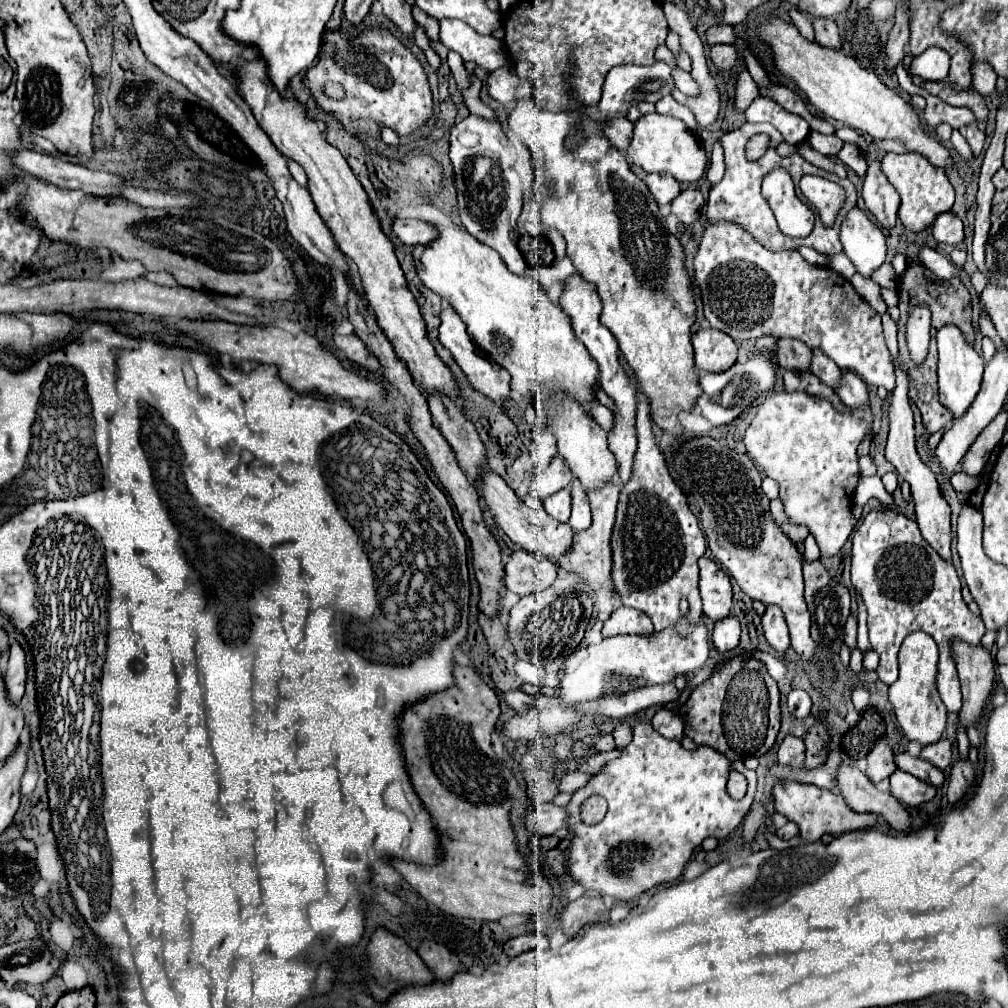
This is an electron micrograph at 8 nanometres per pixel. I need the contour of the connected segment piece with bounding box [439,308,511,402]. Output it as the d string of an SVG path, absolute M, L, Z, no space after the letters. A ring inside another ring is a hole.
M445 308L443 314L441 314L439 342L451 352L457 366L465 372L467 382L471 384L471 388L475 388L479 394L483 394L483 396L487 396L489 400L495 400L495 402L505 402L511 396L511 386L509 386L511 376L509 376L509 372L505 368L501 368L499 364L491 362L487 356L483 356L485 352L469 338L469 334L465 332L465 324L461 322L461 318L457 316L457 312L453 308Z

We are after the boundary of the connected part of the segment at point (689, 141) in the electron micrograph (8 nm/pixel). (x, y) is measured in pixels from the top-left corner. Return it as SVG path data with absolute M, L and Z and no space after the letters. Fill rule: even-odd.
M647 114L635 122L633 138L629 148L625 150L633 164L641 166L645 172L669 172L679 182L697 182L705 172L705 150L699 146L693 132L685 128L679 118L665 116L665 114Z

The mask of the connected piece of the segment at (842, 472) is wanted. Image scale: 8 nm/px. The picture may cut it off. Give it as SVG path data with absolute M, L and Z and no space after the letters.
M771 392L759 406L751 426L745 432L743 442L747 448L747 456L755 460L755 468L759 468L763 476L777 480L779 500L783 502L789 522L809 528L811 536L817 540L821 556L835 556L855 530L857 518L853 516L853 492L861 478L857 464L857 446L865 438L869 428L869 408L841 414L827 400L807 396L805 392Z

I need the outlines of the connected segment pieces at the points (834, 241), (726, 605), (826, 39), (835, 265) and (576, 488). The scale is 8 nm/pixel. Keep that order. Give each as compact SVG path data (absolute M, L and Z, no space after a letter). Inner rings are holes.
M745 122L743 128L739 128L739 130L735 130L735 132L729 132L729 134L723 134L723 136L719 138L719 142L721 142L721 146L723 146L723 150L725 150L725 176L723 176L723 180L721 180L719 184L715 184L715 186L709 190L709 198L707 198L707 218L709 218L711 222L715 222L715 220L737 222L737 224L741 224L745 230L749 230L749 232L755 236L755 240L759 240L765 248L771 248L771 250L787 250L787 248L797 248L797 246L811 246L811 248L815 248L817 252L823 252L823 254L835 254L835 252L841 252L841 250L843 250L843 246L841 246L841 242L839 242L839 226L841 226L841 220L843 220L845 212L847 212L847 210L855 204L855 200L857 200L855 186L853 186L849 180L841 180L841 178L837 178L837 176L831 174L831 172L825 172L825 170L821 170L821 168L811 166L811 164L805 162L799 154L791 154L791 156L781 158L781 156L775 152L775 146L777 146L779 142L785 142L785 140L783 140L783 136L779 136L779 130L775 130L771 124L749 124L749 122ZM755 132L765 132L765 134L769 134L769 136L771 136L771 148L769 148L759 160L749 162L749 160L745 158L745 142L747 142ZM777 166L783 166L783 168L789 170L789 174L791 174L795 186L799 186L799 180L801 180L801 176L805 176L805 174L815 174L815 176L821 176L821 178L827 178L827 180L839 180L839 186L845 188L845 204L843 204L843 208L841 208L841 216L837 216L837 220L835 220L833 226L825 226L825 224L819 220L819 216L815 214L815 228L813 228L813 232L811 232L807 238L789 238L789 236L785 236L785 234L779 230L777 220L775 220L775 216L773 216L769 204L767 204L765 198L761 196L761 178L763 178L769 170L773 170L773 168L777 168Z
M705 556L699 560L699 594L703 600L703 614L707 614L713 622L731 612L729 576Z
M815 18L815 20L813 20L813 28L815 28L815 40L817 40L821 46L841 48L839 30L837 30L837 24L835 24L831 18Z
M841 252L839 256L825 256L827 260L829 260L829 266L835 270L835 272L839 272L843 278L851 278L853 274L855 274L855 266L851 264L851 260L845 256L845 252Z
M573 480L571 484L571 518L569 524L573 532L587 530L591 526L591 510L589 510L589 500L585 490L581 488L579 480Z

